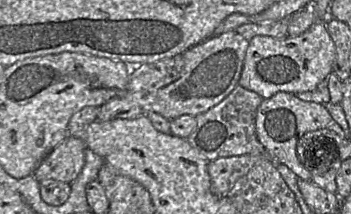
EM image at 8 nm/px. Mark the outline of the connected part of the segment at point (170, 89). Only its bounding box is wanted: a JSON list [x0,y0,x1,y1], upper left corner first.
[96,18,290,122]

